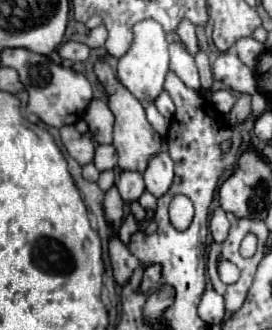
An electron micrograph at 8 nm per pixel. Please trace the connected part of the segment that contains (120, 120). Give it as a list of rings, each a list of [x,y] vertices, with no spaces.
[[[99,61],[95,63],[95,75],[99,77],[99,81],[107,87],[109,93],[109,107],[115,115],[115,131],[113,131],[113,145],[117,149],[119,155],[119,169],[121,171],[139,171],[143,173],[149,165],[149,159],[155,157],[161,147],[163,147],[163,137],[157,135],[153,131],[153,127],[149,125],[149,121],[145,119],[145,109],[143,105],[117,81],[117,77],[113,75],[109,63]]]

